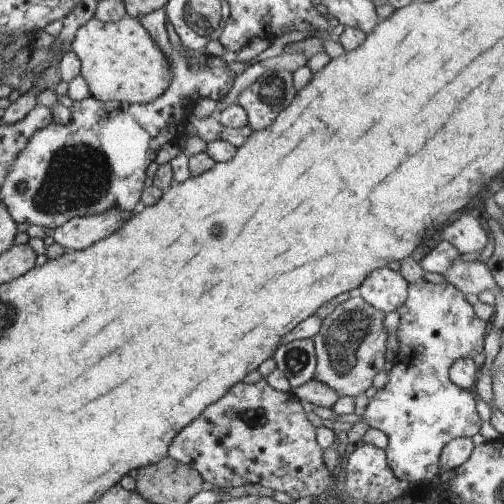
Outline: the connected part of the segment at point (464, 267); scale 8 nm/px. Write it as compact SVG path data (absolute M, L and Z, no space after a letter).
M458 257L443 275L446 282L459 288L465 295L478 295L482 290L496 292L498 287L490 270L486 267L486 262L478 261L478 259L464 261Z

